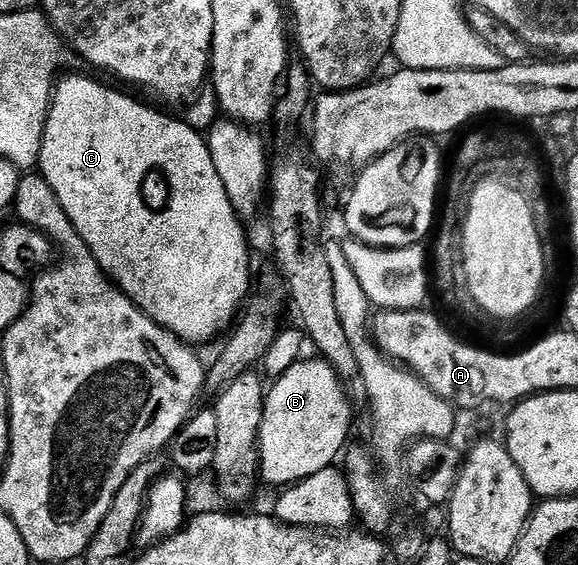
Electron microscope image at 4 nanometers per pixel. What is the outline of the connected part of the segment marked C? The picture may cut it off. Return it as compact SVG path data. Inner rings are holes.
M83 74L63 76L47 110L37 170L57 192L65 216L73 220L104 274L145 316L188 344L211 342L222 330L232 329L239 305L249 298L253 251L248 231L217 176L207 138L190 122L178 122Z

